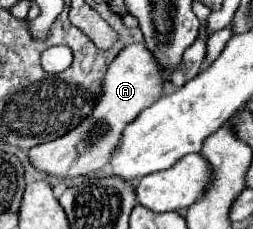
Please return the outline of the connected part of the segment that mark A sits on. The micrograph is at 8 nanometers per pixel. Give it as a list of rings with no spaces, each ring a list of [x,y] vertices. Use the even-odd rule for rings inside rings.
[[[133,43],[125,47],[101,83],[101,95],[93,107],[93,111],[81,121],[73,131],[65,133],[63,137],[31,147],[29,161],[37,171],[49,173],[53,177],[81,177],[103,169],[109,163],[109,151],[117,147],[117,139],[121,131],[137,117],[149,103],[155,103],[159,97],[165,95],[165,77],[161,75],[161,67],[153,63],[153,55],[145,51],[145,43]]]

